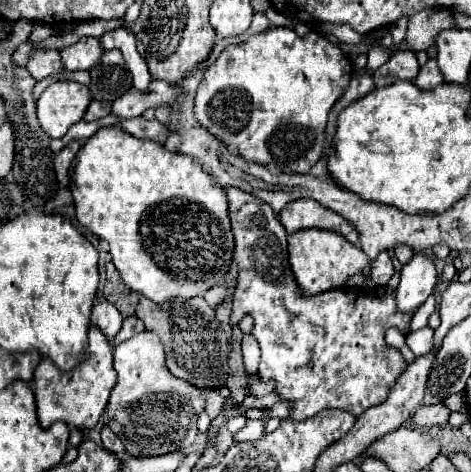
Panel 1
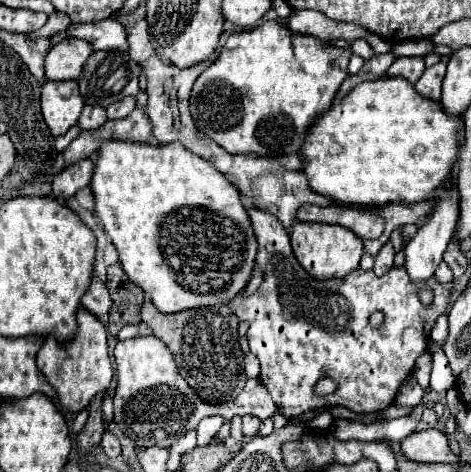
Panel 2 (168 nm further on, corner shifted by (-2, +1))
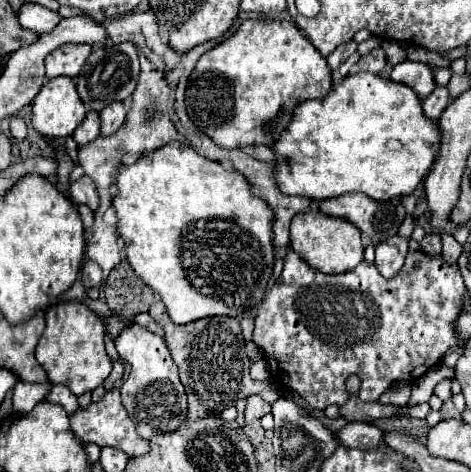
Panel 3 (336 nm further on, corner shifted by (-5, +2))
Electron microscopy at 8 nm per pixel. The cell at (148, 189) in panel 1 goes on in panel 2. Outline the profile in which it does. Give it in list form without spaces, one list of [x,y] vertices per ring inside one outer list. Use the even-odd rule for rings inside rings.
[[[106,140],[100,148],[90,186],[96,198],[94,212],[112,238],[126,276],[140,284],[160,312],[174,314],[228,304],[246,288],[258,252],[256,234],[240,202],[240,192],[208,160],[188,152],[178,142],[148,146],[142,142]]]

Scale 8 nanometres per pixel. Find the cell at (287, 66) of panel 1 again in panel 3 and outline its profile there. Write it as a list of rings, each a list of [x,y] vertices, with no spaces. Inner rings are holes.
[[[245,21],[233,37],[207,51],[185,91],[191,121],[219,147],[275,145],[299,103],[323,99],[333,87],[331,69],[293,21]]]

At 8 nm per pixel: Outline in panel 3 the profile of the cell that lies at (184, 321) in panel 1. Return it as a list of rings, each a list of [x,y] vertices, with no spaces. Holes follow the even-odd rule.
[[[161,301],[151,305],[149,315],[165,329],[165,343],[179,367],[179,377],[189,397],[189,423],[221,413],[225,407],[249,395],[261,395],[269,403],[279,399],[275,383],[257,383],[249,377],[251,361],[245,353],[245,339],[235,317],[205,317],[195,323],[175,325]]]

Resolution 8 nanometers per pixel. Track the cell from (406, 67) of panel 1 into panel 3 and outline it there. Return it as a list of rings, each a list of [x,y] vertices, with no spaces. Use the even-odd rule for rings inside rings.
[[[401,61],[397,63],[393,69],[391,69],[391,75],[389,75],[393,81],[397,83],[403,83],[407,87],[411,87],[413,91],[417,91],[417,95],[423,99],[427,97],[433,87],[435,87],[435,81],[433,81],[433,73],[431,73],[431,67],[425,65],[425,63],[419,63],[419,61]]]

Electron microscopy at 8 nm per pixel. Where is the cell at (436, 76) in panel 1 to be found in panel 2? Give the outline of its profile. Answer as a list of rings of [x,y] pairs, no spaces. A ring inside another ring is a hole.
[[[438,62],[430,68],[424,70],[424,76],[416,82],[416,92],[432,102],[440,102],[440,94],[442,94],[442,80],[446,74],[446,64]]]

